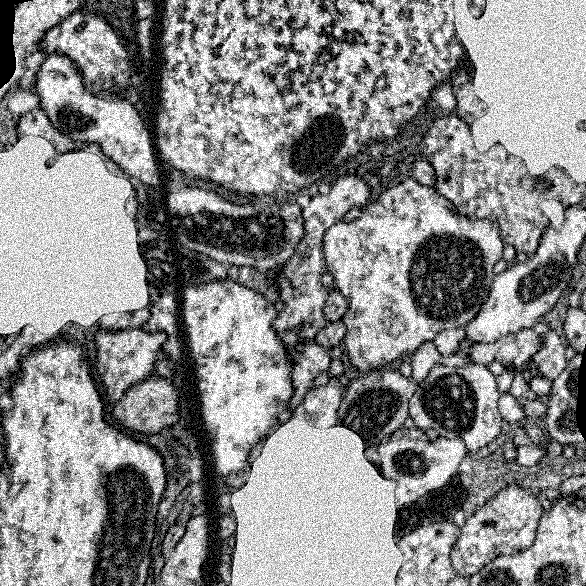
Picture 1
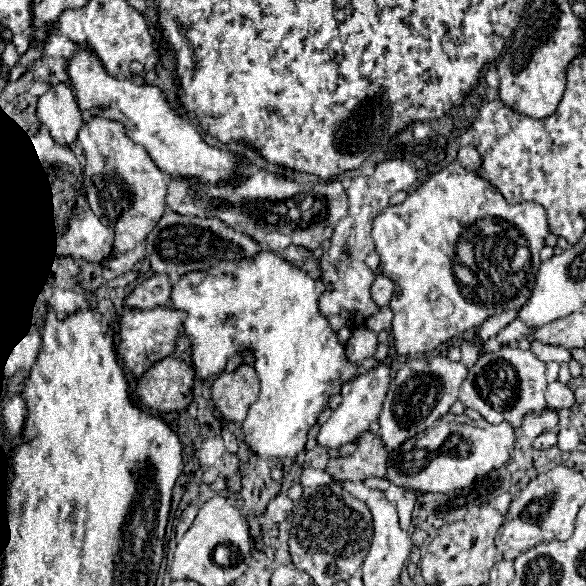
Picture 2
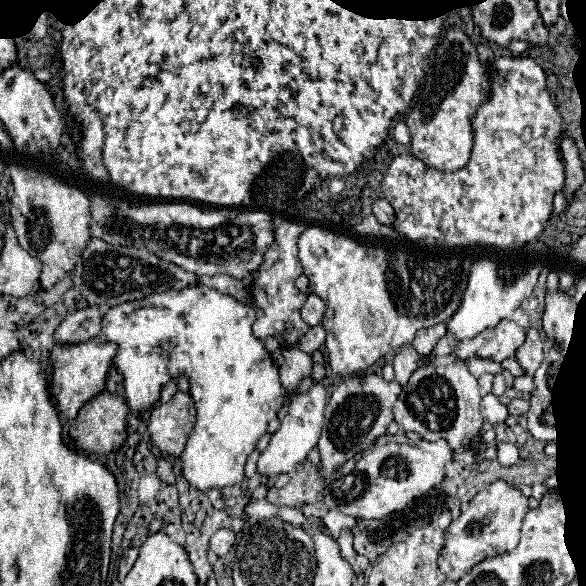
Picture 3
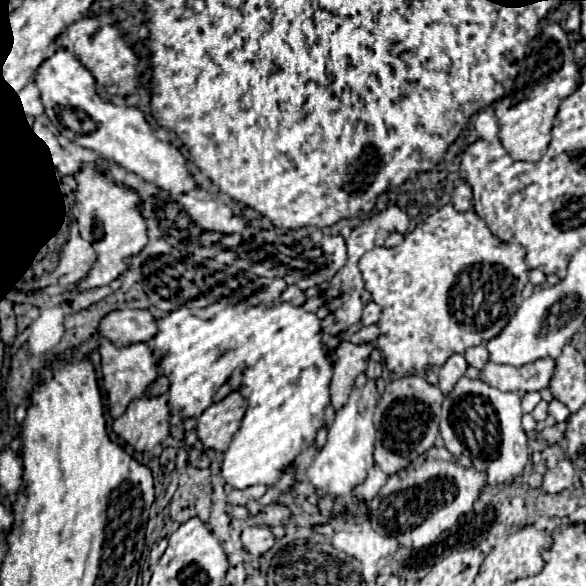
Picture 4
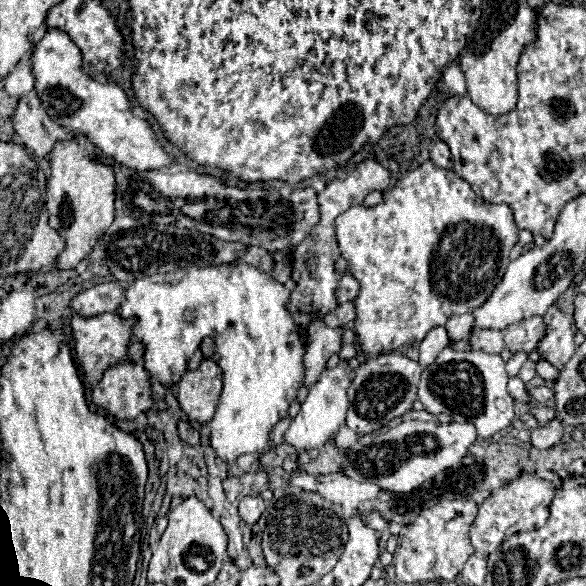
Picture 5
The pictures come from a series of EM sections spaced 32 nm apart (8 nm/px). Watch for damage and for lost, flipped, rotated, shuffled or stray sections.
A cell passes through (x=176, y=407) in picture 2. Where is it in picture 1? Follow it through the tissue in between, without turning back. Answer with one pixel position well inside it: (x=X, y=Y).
(x=150, y=407)

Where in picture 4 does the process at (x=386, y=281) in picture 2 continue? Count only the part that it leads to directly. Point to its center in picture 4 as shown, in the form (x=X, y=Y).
(x=371, y=314)

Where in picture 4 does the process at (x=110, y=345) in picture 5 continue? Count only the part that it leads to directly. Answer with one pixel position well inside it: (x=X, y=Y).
(x=129, y=372)

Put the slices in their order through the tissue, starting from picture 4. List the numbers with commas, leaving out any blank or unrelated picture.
4, 5, 1, 3, 2

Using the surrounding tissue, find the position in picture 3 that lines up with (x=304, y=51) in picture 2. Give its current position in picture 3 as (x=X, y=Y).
(x=214, y=109)

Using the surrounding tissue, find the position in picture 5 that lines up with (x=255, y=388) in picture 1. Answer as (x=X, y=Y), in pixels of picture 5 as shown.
(x=273, y=368)

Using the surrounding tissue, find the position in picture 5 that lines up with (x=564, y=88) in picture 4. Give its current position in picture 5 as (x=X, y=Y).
(x=522, y=32)

